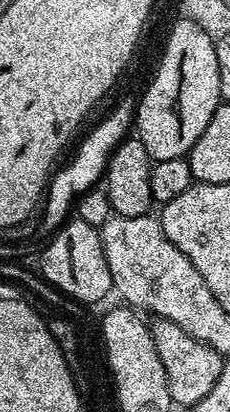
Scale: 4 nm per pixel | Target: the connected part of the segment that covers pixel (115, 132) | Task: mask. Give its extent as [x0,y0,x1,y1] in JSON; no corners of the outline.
[40,96,137,236]

